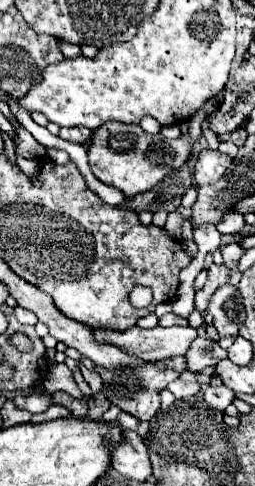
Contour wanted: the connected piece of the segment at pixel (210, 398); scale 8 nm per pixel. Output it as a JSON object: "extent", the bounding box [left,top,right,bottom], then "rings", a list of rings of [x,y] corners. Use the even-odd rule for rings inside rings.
{"extent":[205,385,235,413],"rings":[[[225,385],[223,387],[207,387],[205,389],[205,401],[215,411],[225,413],[225,409],[231,405],[233,399],[235,399],[235,393],[229,387],[225,387]]]}

